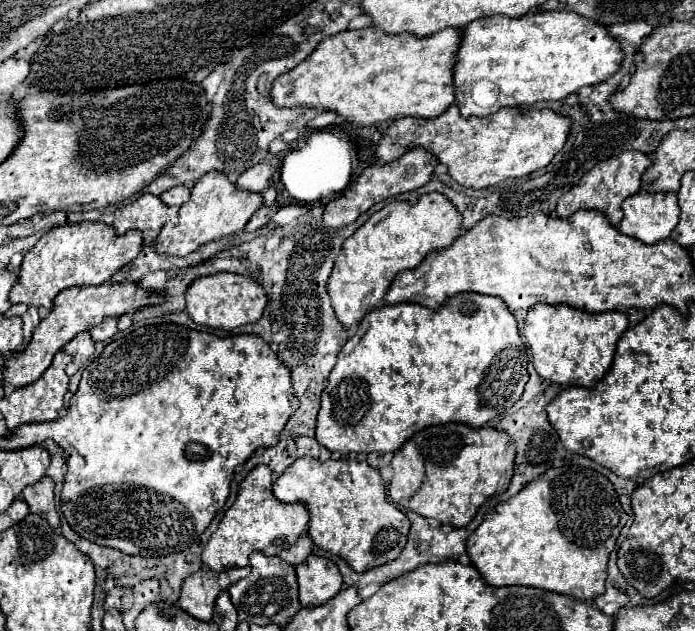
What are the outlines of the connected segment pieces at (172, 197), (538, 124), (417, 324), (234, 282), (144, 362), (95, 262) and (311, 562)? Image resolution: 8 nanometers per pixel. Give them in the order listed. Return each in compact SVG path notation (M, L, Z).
M175 186L175 188L167 190L167 192L163 192L159 198L169 206L177 206L179 208L189 200L189 196L191 196L191 190L187 186Z
M447 108L439 118L415 120L397 118L391 124L375 150L379 162L387 164L403 156L407 150L421 146L431 152L441 164L449 168L449 176L473 190L495 186L507 178L527 176L539 168L545 168L553 156L563 148L569 134L571 120L557 116L553 110L533 110L523 112L519 108L501 108L499 112L479 118L461 118L459 108Z
M467 292L467 294L453 296L439 310L429 310L429 308L423 308L419 304L379 306L361 320L355 334L345 342L343 350L337 354L337 364L331 370L329 386L321 394L321 408L319 416L317 416L315 438L321 446L329 448L331 452L339 452L339 454L349 454L349 452L379 452L379 454L397 452L415 432L419 432L427 426L433 426L433 424L463 422L463 424L469 424L469 426L485 426L489 420L503 414L507 408L511 408L519 400L527 378L529 378L529 374L527 374L527 352L525 352L525 344L523 344L523 340L519 338L519 332L517 332L517 320L509 312L507 304L499 298L495 298L495 296L483 296L483 294Z
M221 272L221 274L197 278L195 284L191 284L187 288L185 300L187 300L185 310L193 318L195 324L231 330L241 324L257 322L261 318L261 312L267 304L267 292L263 290L263 286L257 280L253 280L249 276Z
M161 324L161 326L143 326L133 330L131 334L113 340L105 346L105 350L93 358L81 376L79 388L71 398L71 406L67 414L53 422L39 422L39 424L25 424L19 428L9 440L1 442L3 450L17 450L27 448L37 442L43 442L47 438L55 440L65 450L67 460L67 474L65 484L61 490L61 512L67 518L69 526L81 536L87 538L99 546L117 548L123 554L137 554L137 556L167 556L177 550L185 550L189 544L193 544L209 526L215 512L223 508L227 496L229 496L229 484L233 478L233 470L237 464L245 462L257 448L269 448L279 442L279 434L285 428L287 420L295 414L299 408L299 400L291 388L291 368L287 368L277 354L269 348L269 344L261 336L253 334L241 334L241 336L225 336L219 338L211 332L197 332L179 324Z
M97 222L63 224L51 228L43 234L37 244L25 254L19 272L19 284L11 290L11 304L45 306L51 308L55 296L71 286L95 286L107 282L115 272L129 264L141 252L141 232L129 230L125 234L115 234L113 226Z
M311 554L295 566L299 582L299 600L303 606L319 606L343 588L343 578L333 560Z

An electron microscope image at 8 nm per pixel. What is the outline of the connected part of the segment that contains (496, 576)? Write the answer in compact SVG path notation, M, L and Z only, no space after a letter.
M581 466L551 468L547 474L537 476L519 494L501 502L485 516L481 526L467 538L467 554L491 586L535 586L573 596L577 600L593 600L605 592L607 560L625 522L627 514L619 504L617 492L603 474Z

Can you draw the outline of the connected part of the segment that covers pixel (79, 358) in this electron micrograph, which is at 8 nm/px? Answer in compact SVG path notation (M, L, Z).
M89 332L77 334L67 346L63 346L63 352L69 354L69 356L73 356L73 360L67 364L67 374L73 376L73 374L87 362L87 358L93 357L95 348L93 348L93 338L91 334Z

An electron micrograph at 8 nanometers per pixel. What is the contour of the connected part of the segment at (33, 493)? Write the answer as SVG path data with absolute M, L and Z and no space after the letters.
M43 476L39 482L27 486L23 490L25 502L29 504L29 510L33 514L43 516L51 526L59 524L59 514L55 510L55 496L53 496L55 482L49 476Z

